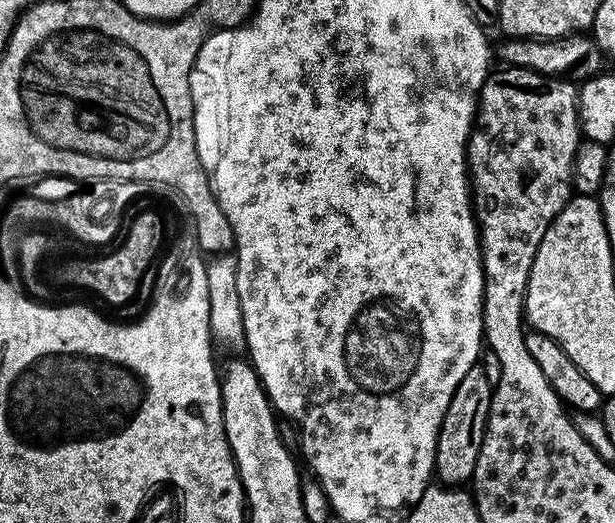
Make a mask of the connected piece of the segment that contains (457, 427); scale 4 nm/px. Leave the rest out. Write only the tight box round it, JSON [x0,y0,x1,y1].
[434,363,488,487]

